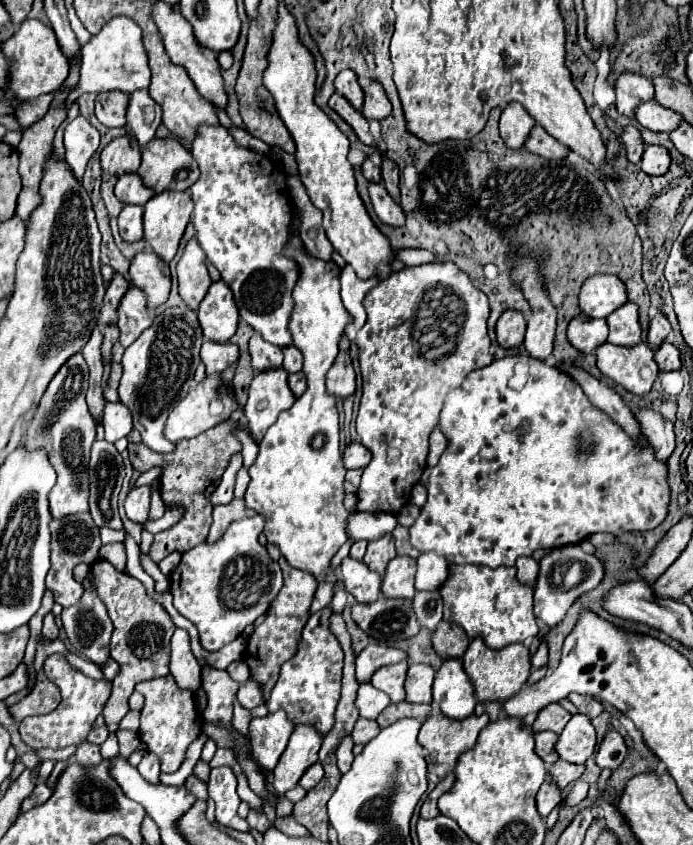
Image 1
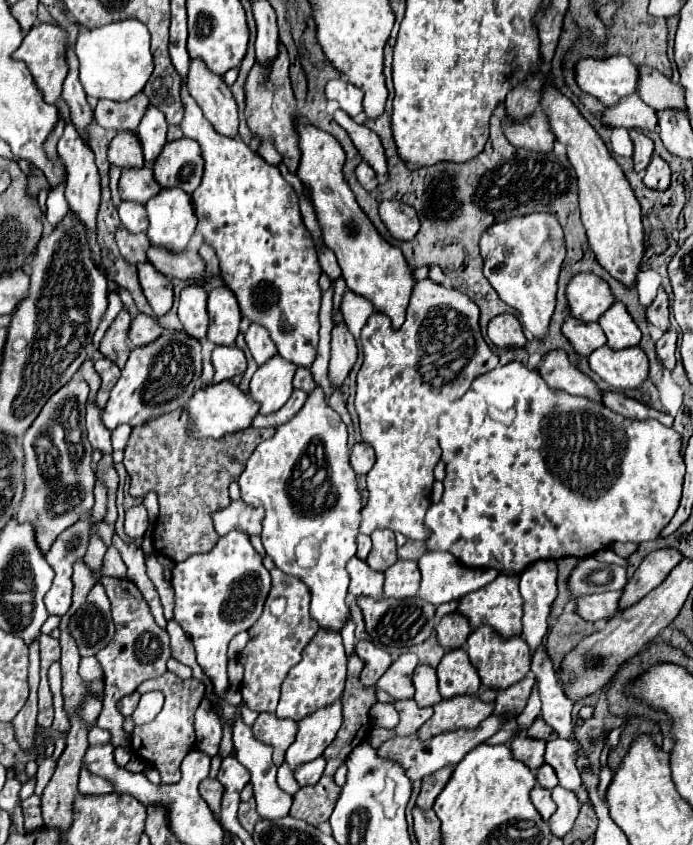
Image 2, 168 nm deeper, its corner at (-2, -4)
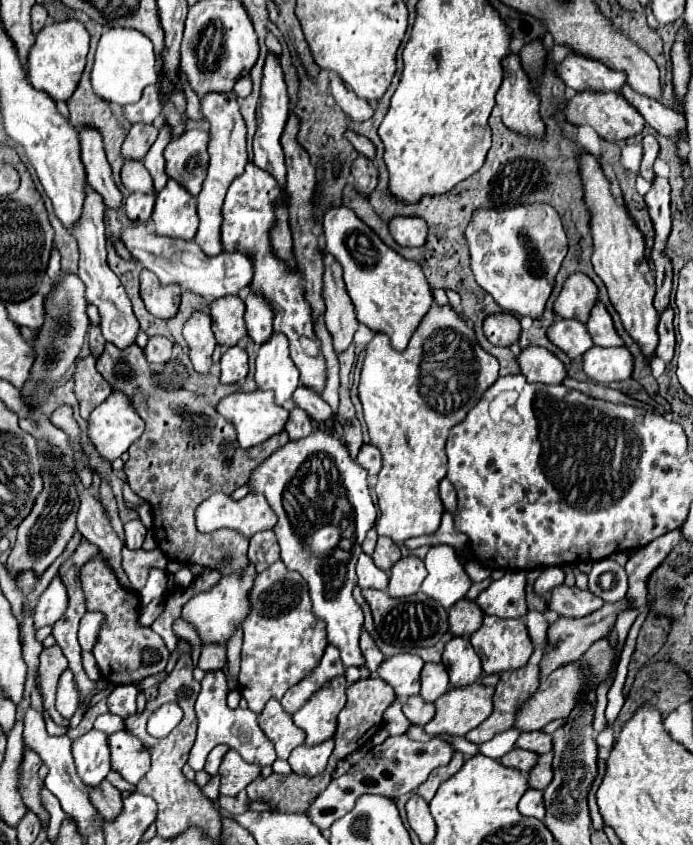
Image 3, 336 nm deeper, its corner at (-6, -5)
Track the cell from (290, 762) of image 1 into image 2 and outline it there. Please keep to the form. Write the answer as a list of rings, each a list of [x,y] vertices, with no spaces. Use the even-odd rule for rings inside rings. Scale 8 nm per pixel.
[[[341,700],[307,714],[299,720],[299,732],[295,742],[287,750],[287,764],[291,768],[301,762],[311,762],[323,754],[323,750],[333,742],[337,730],[341,728]]]

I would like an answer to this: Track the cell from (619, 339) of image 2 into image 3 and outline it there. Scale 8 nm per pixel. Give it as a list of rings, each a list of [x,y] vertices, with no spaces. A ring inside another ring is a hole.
[[[597,303],[593,307],[591,317],[587,321],[587,329],[589,329],[595,345],[599,345],[599,347],[621,347],[623,345],[623,337],[617,333],[617,329],[613,325],[613,317],[603,303]]]

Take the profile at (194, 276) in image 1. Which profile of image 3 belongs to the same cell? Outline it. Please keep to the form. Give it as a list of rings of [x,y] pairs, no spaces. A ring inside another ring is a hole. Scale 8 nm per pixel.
[[[193,311],[183,327],[183,337],[191,347],[191,363],[195,371],[209,373],[211,355],[217,345],[211,329],[211,315],[207,311]]]

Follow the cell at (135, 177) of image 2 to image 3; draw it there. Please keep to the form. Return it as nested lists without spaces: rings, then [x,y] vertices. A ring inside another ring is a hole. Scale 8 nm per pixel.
[[[125,161],[121,169],[121,181],[129,193],[155,193],[151,175],[143,161]]]

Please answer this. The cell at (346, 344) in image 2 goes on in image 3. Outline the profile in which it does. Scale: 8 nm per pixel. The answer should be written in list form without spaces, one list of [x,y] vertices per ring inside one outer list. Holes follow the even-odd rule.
[[[325,253],[325,275],[323,275],[323,299],[325,299],[325,325],[333,337],[333,345],[337,353],[347,351],[353,343],[353,335],[359,327],[355,317],[355,307],[347,297],[347,289],[341,277],[341,265]]]

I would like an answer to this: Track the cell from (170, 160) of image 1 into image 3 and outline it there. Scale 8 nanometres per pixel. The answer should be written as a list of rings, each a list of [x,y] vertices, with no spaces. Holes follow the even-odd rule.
[[[191,129],[185,131],[181,137],[173,139],[165,149],[167,177],[179,181],[193,197],[199,195],[207,175],[209,165],[207,139],[209,139],[207,131]]]

